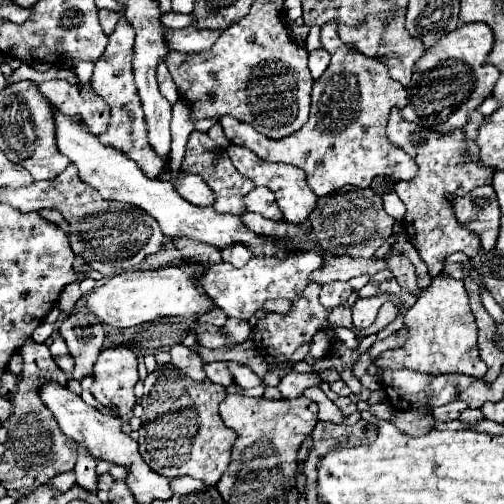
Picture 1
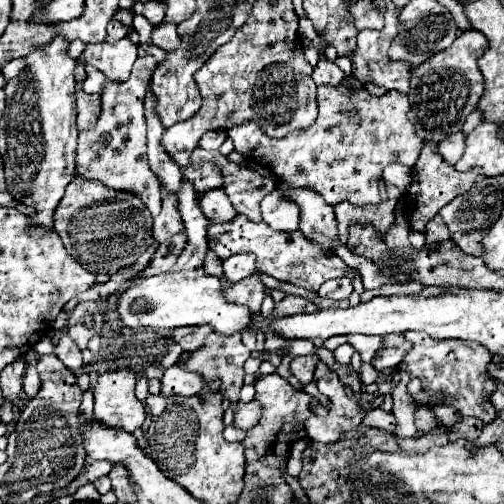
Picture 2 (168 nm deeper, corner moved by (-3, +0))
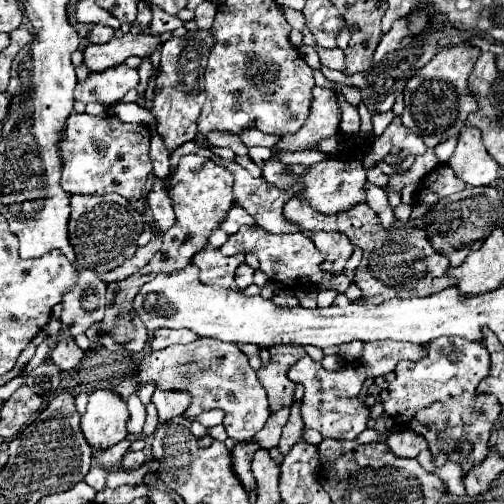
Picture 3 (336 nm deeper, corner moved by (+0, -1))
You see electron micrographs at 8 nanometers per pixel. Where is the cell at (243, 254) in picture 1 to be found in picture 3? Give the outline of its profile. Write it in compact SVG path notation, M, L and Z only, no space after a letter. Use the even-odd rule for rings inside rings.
M243 262L235 272L235 286L241 290L241 288L247 288L249 284L253 284L253 272L255 270Z

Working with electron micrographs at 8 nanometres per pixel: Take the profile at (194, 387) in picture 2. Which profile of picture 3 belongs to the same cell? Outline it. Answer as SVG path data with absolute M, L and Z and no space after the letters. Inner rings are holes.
M155 390L153 404L159 412L159 422L165 422L173 416L183 414L191 404L191 394L183 390Z

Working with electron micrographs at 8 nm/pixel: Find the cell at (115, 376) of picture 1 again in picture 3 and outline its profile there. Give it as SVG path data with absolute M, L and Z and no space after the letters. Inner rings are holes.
M95 390L89 394L87 412L81 416L81 430L91 446L109 448L123 438L127 432L129 410L125 400L113 390Z

